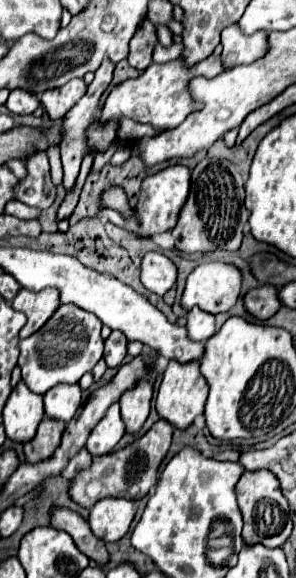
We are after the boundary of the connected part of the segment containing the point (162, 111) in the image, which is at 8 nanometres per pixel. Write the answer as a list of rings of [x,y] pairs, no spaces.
[[[209,55],[209,59],[203,59],[201,63],[195,63],[193,67],[185,67],[181,59],[169,61],[169,63],[151,63],[139,77],[125,79],[119,85],[111,89],[107,95],[107,101],[103,105],[103,117],[101,123],[107,123],[109,119],[121,119],[129,117],[139,123],[149,123],[159,129],[173,129],[185,121],[185,117],[197,109],[197,105],[191,101],[187,83],[201,75],[201,77],[215,77],[223,71],[221,59],[215,55]]]

